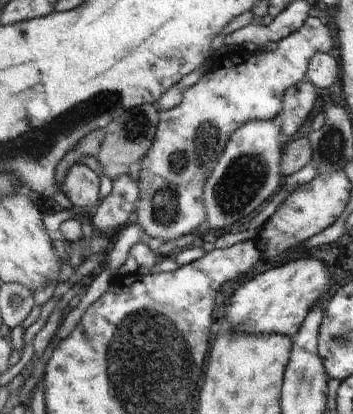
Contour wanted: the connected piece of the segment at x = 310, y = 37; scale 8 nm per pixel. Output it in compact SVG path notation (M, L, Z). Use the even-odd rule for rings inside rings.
M308 17L304 24L292 32L290 36L280 39L276 50L260 51L245 55L243 62L210 68L196 84L186 88L183 100L178 106L167 110L158 110L159 122L157 131L141 160L141 170L137 180L139 196L134 203L137 210L133 213L132 221L151 238L158 238L162 242L173 242L181 236L186 236L200 228L206 222L206 208L204 206L204 186L212 174L230 135L240 125L252 120L273 120L282 112L282 97L284 92L294 84L306 81L308 65L312 56L318 51L327 52L334 48L334 36L330 28L324 25L318 17Z

